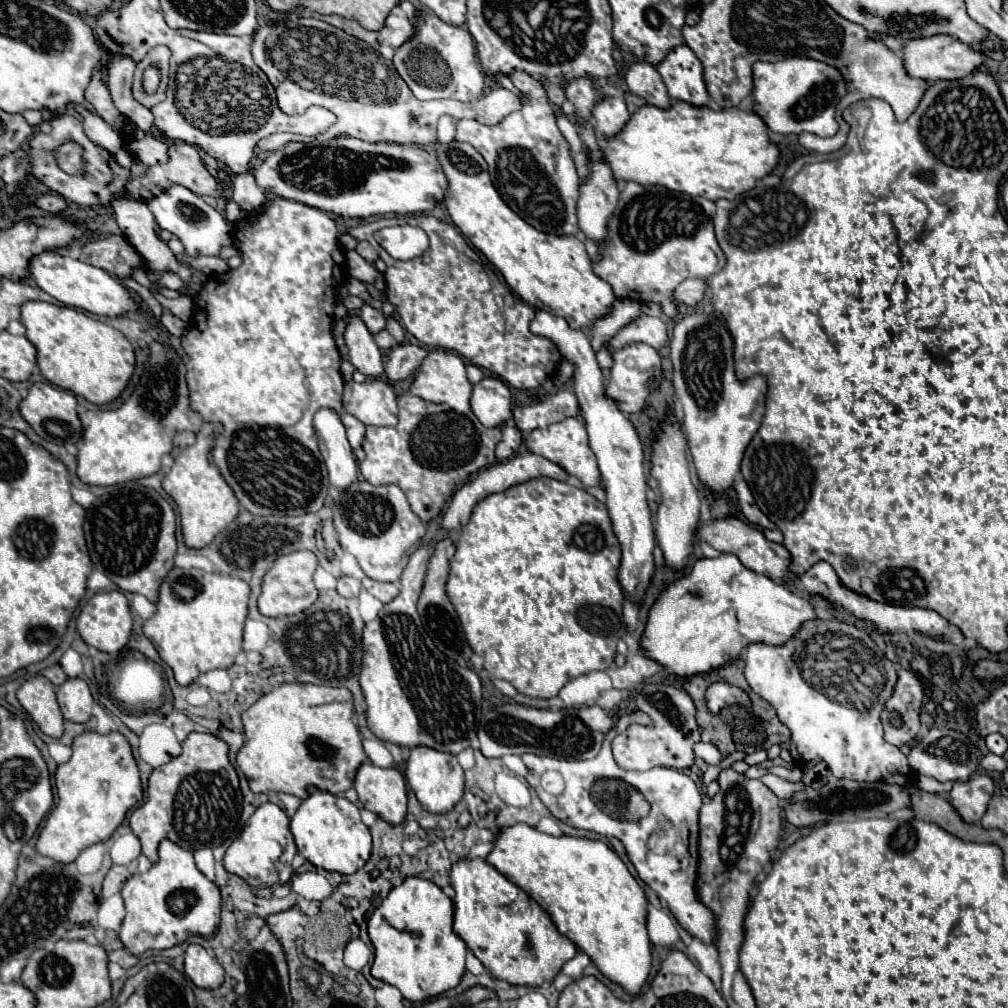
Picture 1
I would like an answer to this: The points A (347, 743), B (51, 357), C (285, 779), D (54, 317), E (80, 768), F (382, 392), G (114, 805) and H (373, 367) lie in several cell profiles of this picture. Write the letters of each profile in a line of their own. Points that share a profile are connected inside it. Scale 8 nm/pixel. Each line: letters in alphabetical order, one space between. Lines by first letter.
A C
B D
E G
F
H

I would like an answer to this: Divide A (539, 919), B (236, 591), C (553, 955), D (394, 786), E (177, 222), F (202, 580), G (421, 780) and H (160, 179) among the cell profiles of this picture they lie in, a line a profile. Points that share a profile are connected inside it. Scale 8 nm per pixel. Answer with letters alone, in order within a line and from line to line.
A C
B F
D
E
G
H

